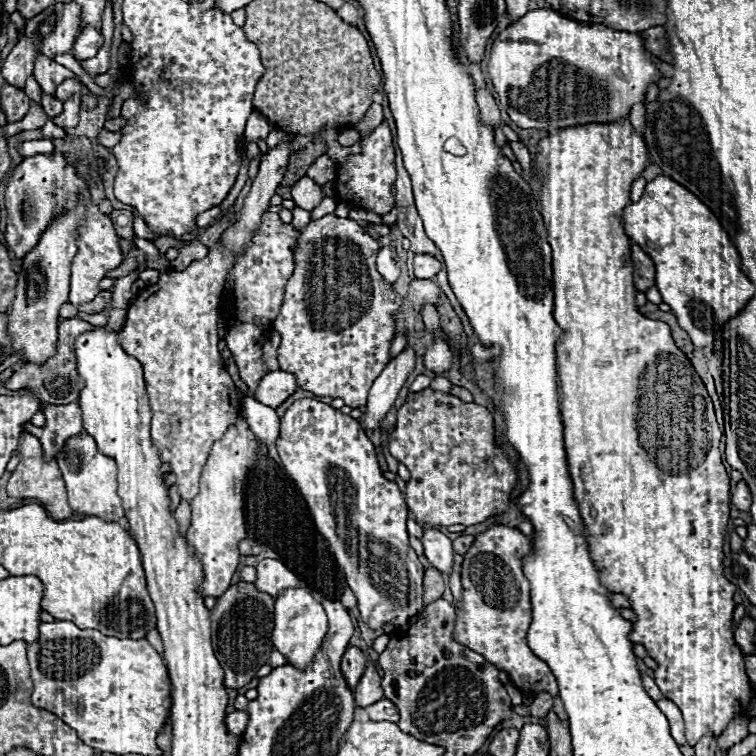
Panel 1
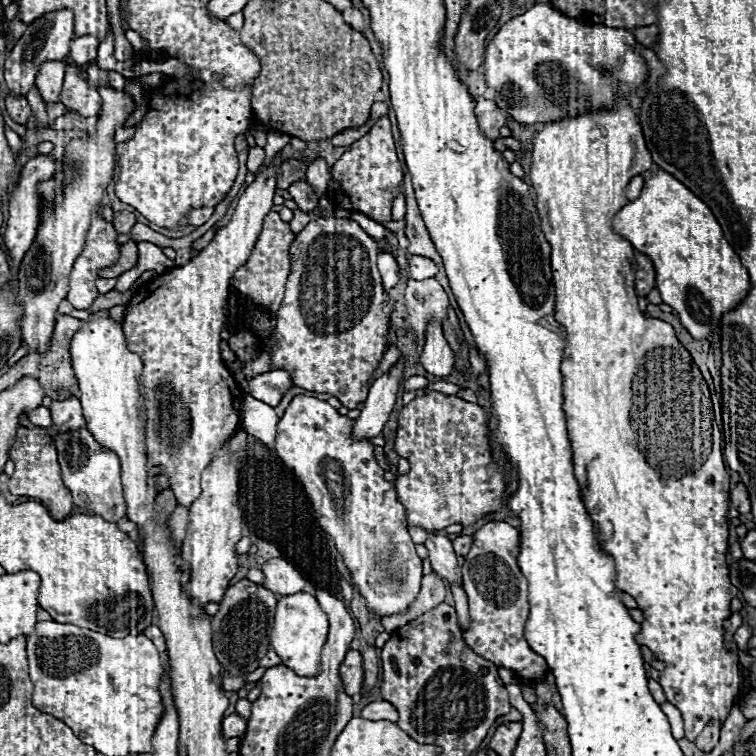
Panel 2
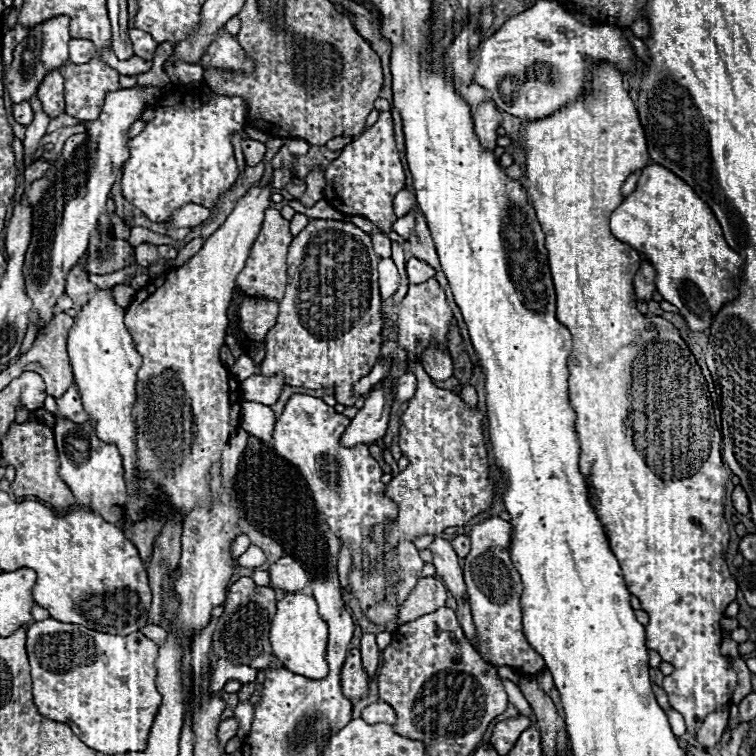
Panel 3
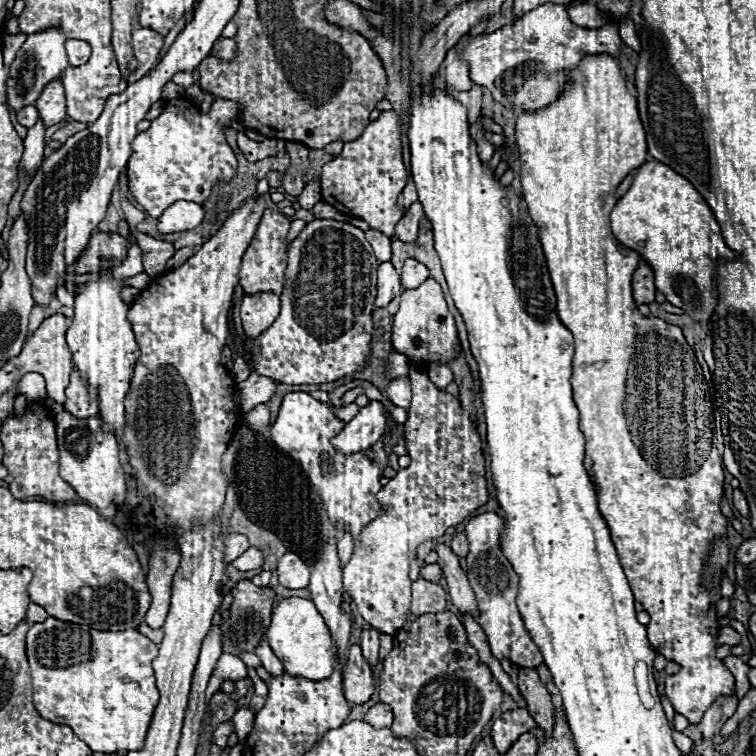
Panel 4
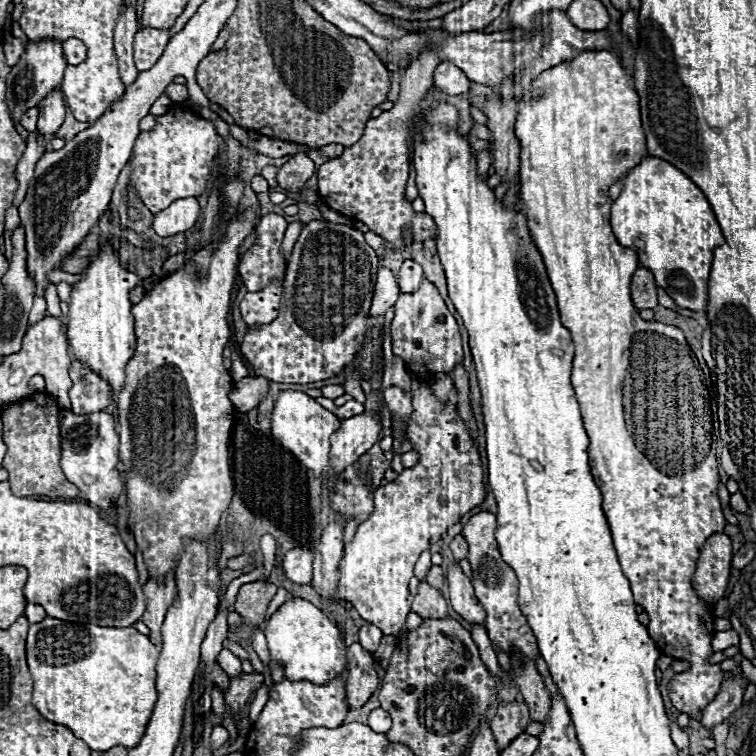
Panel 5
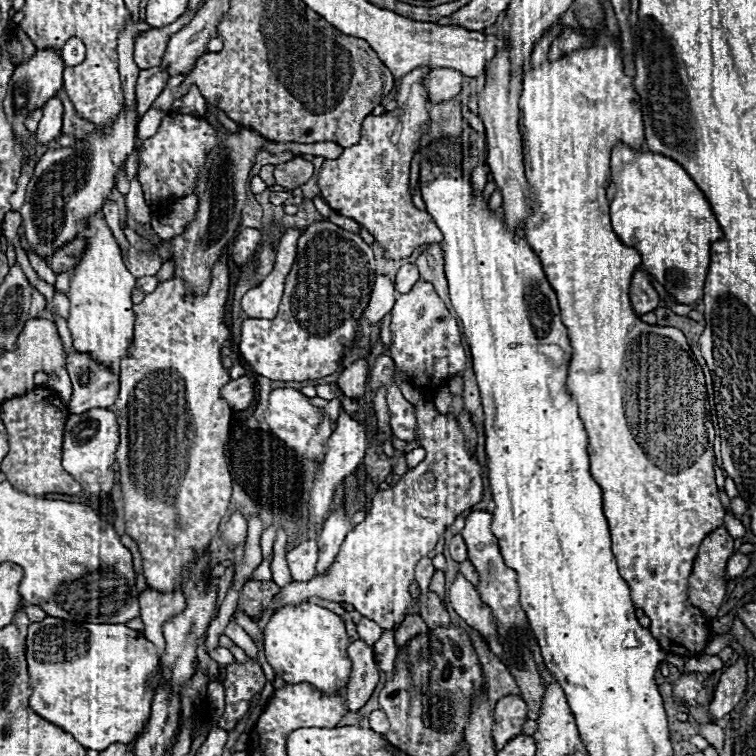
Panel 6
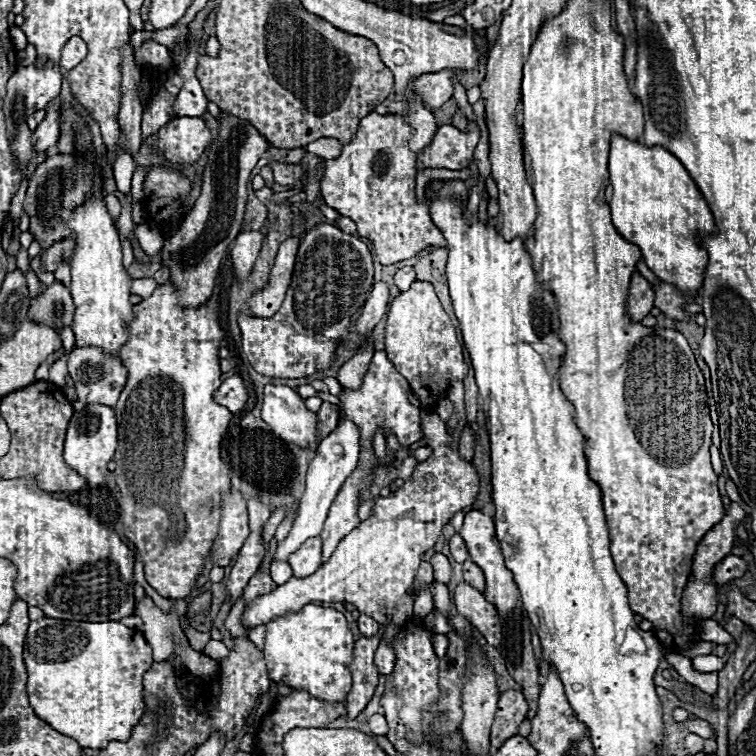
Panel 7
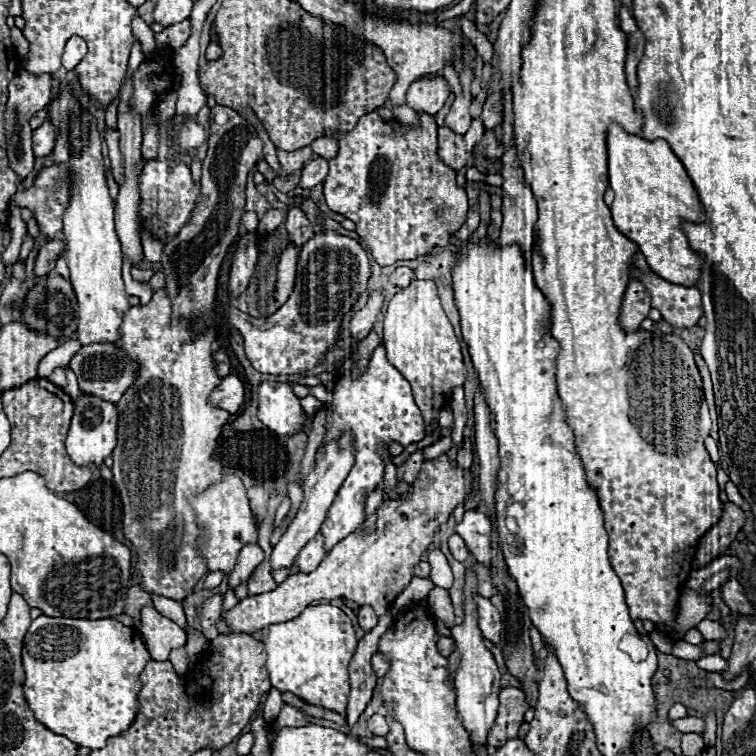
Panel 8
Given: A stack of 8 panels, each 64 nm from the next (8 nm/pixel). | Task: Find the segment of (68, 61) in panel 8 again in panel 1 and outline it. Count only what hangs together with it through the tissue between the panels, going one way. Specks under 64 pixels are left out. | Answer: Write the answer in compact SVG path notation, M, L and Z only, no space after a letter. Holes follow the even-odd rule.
M84 28L82 32L80 32L80 36L74 40L74 48L72 48L72 54L74 54L74 58L76 60L80 60L80 62L84 62L84 60L88 60L88 58L94 58L96 56L96 52L98 52L98 48L102 46L102 34L98 32L98 30L94 30L94 28Z

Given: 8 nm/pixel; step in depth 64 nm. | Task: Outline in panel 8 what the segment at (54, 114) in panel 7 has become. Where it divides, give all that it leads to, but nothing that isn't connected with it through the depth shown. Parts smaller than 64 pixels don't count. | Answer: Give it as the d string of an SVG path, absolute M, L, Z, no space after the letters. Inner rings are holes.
M44 122L38 130L34 130L32 140L34 140L32 148L36 158L46 158L54 148L54 128L50 126L50 122Z

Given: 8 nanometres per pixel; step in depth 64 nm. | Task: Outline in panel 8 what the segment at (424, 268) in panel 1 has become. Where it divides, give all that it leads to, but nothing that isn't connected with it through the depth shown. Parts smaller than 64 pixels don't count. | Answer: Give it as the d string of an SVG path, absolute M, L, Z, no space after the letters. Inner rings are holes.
M406 266L396 268L396 270L390 274L390 282L392 282L394 286L400 286L400 288L406 288L406 286L412 282L412 278L414 278L414 272L412 272L410 268L406 268Z

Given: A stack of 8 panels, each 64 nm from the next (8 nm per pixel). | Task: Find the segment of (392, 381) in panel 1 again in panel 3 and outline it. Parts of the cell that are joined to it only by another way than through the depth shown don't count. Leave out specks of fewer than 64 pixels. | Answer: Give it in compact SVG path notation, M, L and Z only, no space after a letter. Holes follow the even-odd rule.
M386 382L386 388L384 384L378 384L376 388L372 388L364 408L352 418L350 426L340 438L340 444L344 448L354 448L358 444L374 444L378 438L384 436L388 426L390 406L392 406L390 388L392 388L392 382Z

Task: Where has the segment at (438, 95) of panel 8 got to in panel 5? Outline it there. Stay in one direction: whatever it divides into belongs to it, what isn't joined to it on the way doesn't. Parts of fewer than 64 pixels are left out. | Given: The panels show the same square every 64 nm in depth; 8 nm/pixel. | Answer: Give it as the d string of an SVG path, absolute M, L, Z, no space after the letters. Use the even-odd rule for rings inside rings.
M444 62L434 70L434 84L432 86L434 86L434 90L438 90L446 96L456 96L456 94L468 92L470 80L462 74L462 70Z

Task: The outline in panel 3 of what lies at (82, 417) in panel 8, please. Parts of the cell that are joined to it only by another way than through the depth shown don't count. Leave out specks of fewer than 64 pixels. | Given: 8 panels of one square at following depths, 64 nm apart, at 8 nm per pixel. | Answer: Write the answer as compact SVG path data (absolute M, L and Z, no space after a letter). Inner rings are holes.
M58 418L54 424L56 446L60 456L60 476L74 492L76 502L100 514L106 522L116 524L122 518L124 506L128 502L128 490L124 482L122 456L114 444L102 442L96 436L92 422L74 424L66 418Z

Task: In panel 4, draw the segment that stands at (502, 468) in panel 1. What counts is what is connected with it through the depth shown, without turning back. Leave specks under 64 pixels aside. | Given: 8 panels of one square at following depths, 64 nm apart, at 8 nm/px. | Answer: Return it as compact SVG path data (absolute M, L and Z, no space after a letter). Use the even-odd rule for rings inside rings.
M410 368L410 380L414 396L408 410L408 420L402 424L402 432L412 464L404 470L398 470L398 474L376 494L382 512L362 528L360 538L354 542L354 552L344 566L344 592L350 594L350 598L358 606L360 616L368 624L378 628L382 634L390 636L394 636L406 624L412 584L408 572L410 562L418 552L418 546L426 540L436 540L444 536L444 532L450 526L458 526L466 516L470 516L470 512L474 512L478 506L484 506L488 500L482 444L474 428L474 422L460 408L458 398L454 398L448 392L440 392L424 372Z

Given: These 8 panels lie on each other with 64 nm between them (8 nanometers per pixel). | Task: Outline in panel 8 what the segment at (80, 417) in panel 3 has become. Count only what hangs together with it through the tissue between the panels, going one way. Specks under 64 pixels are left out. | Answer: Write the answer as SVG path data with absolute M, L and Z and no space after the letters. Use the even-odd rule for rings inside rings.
M104 342L104 344L84 344L80 348L80 352L74 354L74 358L70 362L70 368L76 372L78 384L80 384L82 392L98 396L98 398L108 400L108 402L118 402L122 398L122 394L134 384L140 366L138 366L136 360L132 360L126 354L126 350L122 348L122 344Z

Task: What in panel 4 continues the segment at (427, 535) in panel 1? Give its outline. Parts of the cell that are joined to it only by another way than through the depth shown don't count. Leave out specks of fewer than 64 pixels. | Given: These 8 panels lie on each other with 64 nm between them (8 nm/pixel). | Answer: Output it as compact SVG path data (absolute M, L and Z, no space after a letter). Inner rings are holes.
M438 544L436 552L438 552L438 566L442 568L442 574L448 582L448 594L450 594L452 604L462 614L468 614L468 616L476 618L478 616L476 596L474 596L472 586L468 584L466 574L462 572L462 568L458 564L458 556L454 556L452 550L446 544Z

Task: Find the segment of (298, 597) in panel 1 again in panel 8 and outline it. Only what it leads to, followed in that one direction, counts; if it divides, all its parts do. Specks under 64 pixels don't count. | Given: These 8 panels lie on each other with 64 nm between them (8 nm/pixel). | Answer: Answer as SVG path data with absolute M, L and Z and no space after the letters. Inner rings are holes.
M308 606L300 616L270 626L264 644L268 652L266 670L272 688L292 692L304 702L328 708L332 712L346 710L346 698L350 692L348 664L356 652L358 640L352 620L338 606Z

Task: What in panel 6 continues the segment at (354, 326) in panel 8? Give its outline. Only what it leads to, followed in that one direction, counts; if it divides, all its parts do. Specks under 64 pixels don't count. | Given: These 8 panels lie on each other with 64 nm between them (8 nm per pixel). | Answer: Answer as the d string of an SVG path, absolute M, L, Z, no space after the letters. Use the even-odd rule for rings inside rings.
M378 276L370 294L370 302L362 314L368 324L378 324L394 306L394 284L388 276Z

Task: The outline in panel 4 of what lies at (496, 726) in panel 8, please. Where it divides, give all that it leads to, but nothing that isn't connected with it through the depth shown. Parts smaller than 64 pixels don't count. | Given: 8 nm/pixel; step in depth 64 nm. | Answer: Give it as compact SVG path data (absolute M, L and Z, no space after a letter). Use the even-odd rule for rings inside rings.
M526 708L502 712L500 718L496 718L492 724L494 746L498 748L500 754L504 754L512 746L512 742L516 742L522 734L530 732L534 726L536 726L536 722L532 720L532 716L528 714Z

